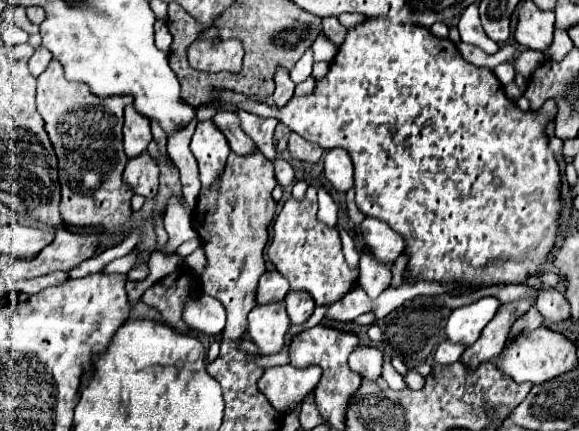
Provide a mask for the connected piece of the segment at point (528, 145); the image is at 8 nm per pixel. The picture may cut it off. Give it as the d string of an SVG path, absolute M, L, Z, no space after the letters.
M368 18L364 24L350 28L344 44L338 48L336 58L330 64L328 74L316 82L316 90L312 96L292 98L284 108L272 108L270 116L282 120L290 130L298 132L310 142L320 144L322 148L342 146L350 152L354 162L354 190L356 190L356 204L360 212L366 216L378 218L386 222L392 230L404 236L406 248L404 254L408 256L408 282L416 280L430 280L440 284L456 284L450 294L464 294L466 290L476 290L482 286L492 284L522 284L524 280L536 276L544 264L548 262L550 250L556 244L558 226L560 226L560 212L562 212L562 172L556 162L556 156L548 144L546 124L556 116L556 104L546 100L540 110L520 110L512 98L506 96L502 84L488 68L478 68L462 58L458 48L452 40L436 38L430 30L414 24L400 24L390 22L388 18Z

